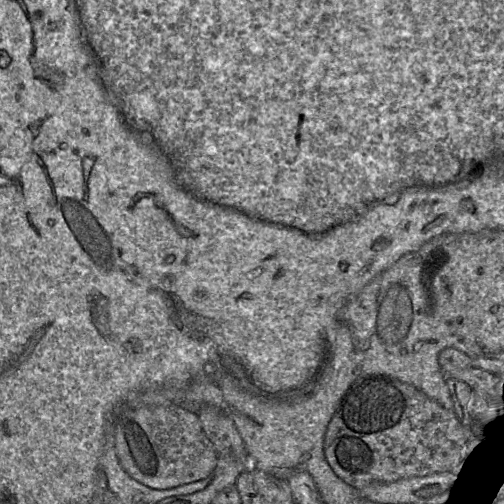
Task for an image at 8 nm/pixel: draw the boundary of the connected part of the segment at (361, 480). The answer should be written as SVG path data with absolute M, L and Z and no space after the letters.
M382 374L363 376L351 385L328 425L324 451L334 472L359 490L372 482L395 482L402 478L451 471L461 463L461 451L477 442L478 433L471 432L453 410L444 408L415 386Z

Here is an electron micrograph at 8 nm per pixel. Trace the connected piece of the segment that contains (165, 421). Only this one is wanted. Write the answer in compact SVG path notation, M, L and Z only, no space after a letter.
M126 401L113 411L118 460L138 482L155 489L167 489L204 479L215 470L219 454L206 436L198 413L176 404L130 407Z

